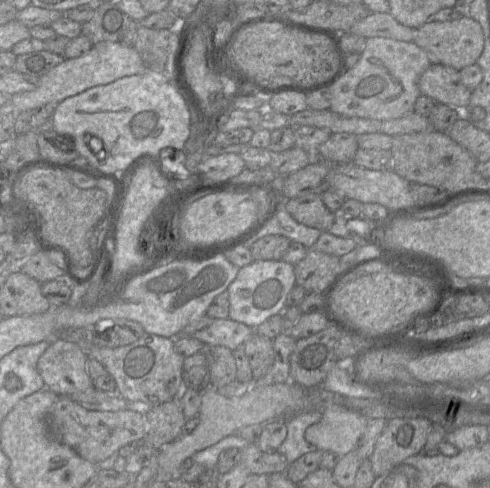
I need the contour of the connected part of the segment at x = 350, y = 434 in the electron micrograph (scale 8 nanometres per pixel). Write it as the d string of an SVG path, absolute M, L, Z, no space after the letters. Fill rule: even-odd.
M329 406L322 412L321 420L306 429L305 439L316 446L317 450L332 451L344 456L355 449L367 423L368 418L358 412L344 406Z

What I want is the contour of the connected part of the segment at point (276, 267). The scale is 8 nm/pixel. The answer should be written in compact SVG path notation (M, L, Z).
M282 260L253 261L239 269L236 278L227 288L230 302L229 319L256 329L286 307L287 298L295 285L294 265Z

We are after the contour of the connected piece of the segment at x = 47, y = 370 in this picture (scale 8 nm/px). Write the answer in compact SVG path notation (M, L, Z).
M47 339L49 347L40 356L37 371L45 388L58 396L70 396L93 389L87 371L88 356L73 342L63 339Z

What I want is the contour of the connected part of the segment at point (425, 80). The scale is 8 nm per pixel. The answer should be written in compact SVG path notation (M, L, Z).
M431 64L420 76L418 85L421 95L457 109L464 109L472 95L472 90L461 81L460 70L443 64Z

